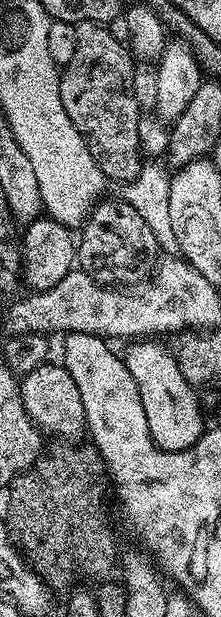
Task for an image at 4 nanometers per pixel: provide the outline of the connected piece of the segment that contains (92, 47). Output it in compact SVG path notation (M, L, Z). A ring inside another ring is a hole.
M84 20L74 24L74 28L76 50L58 77L60 102L64 102L72 126L80 130L107 181L127 182L138 176L144 161L137 130L140 109L132 90L136 61L125 43L112 38L107 25Z

